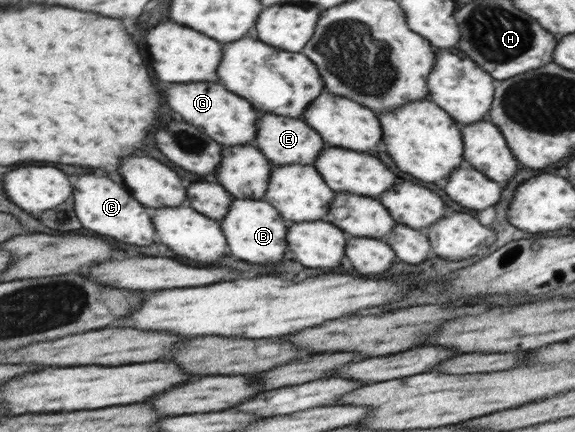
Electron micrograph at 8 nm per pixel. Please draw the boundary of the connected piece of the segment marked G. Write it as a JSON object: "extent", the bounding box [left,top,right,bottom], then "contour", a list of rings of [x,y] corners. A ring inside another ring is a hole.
{"extent":[167,81,259,147],"contour":[[[219,81],[173,83],[167,89],[167,103],[175,109],[185,123],[191,123],[206,132],[223,147],[245,146],[254,143],[259,127],[259,111],[243,96],[237,95]]]}

